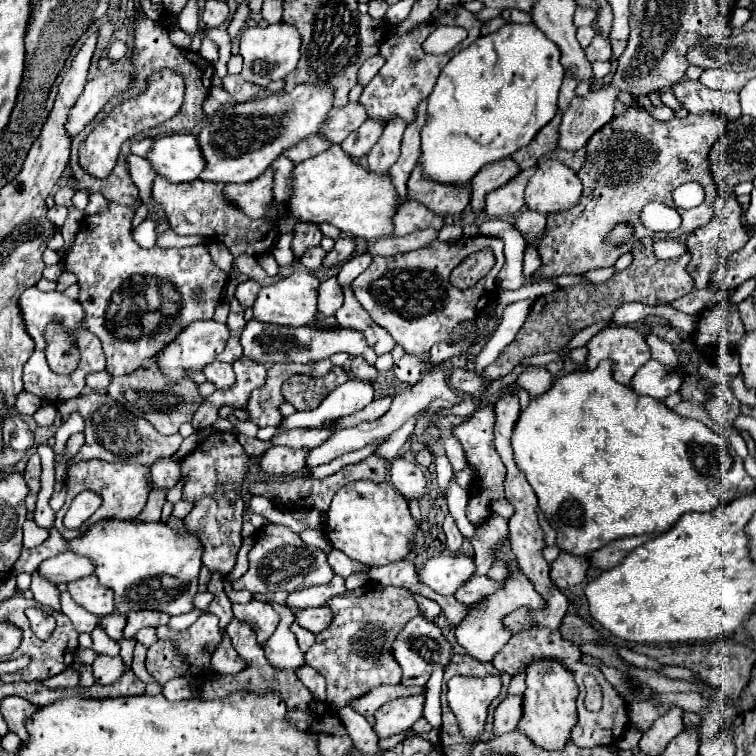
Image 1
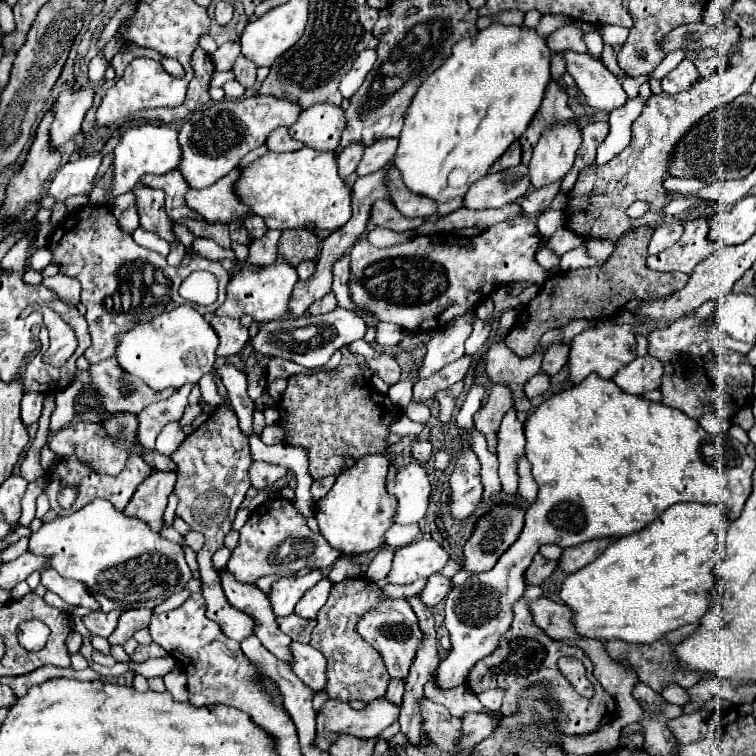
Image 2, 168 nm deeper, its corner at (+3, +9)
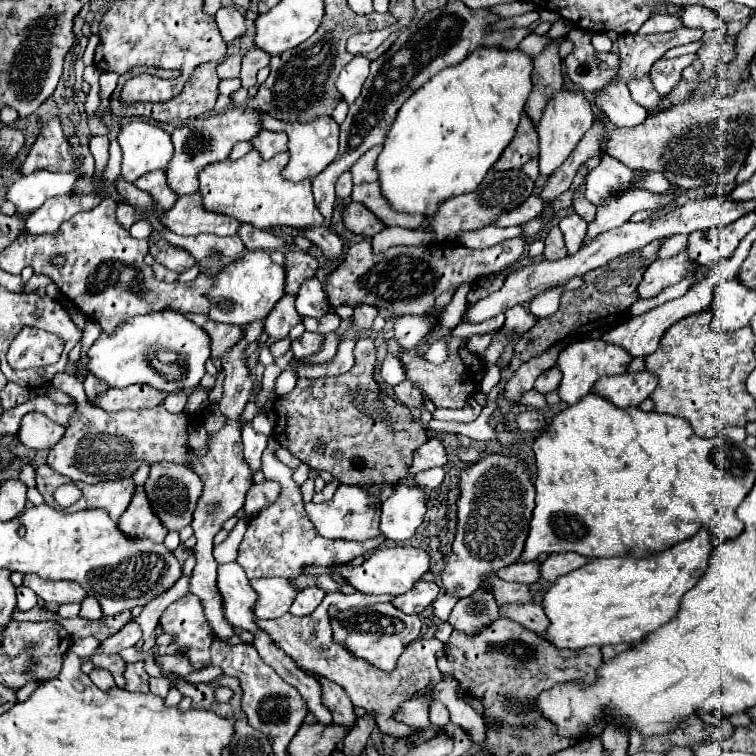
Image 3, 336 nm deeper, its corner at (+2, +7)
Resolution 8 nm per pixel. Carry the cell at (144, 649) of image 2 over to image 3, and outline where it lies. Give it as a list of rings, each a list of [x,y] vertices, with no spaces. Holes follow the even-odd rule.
[[[142,661],[126,665],[124,677],[126,677],[126,687],[124,689],[128,689],[128,691],[142,691],[142,693],[148,691],[148,673],[146,673]]]

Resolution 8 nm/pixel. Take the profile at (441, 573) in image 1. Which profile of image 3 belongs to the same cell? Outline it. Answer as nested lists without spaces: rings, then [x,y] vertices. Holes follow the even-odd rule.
[[[384,547],[374,551],[360,567],[340,567],[338,573],[354,585],[358,591],[368,595],[402,595],[414,587],[414,583],[430,569],[430,553],[418,547]]]

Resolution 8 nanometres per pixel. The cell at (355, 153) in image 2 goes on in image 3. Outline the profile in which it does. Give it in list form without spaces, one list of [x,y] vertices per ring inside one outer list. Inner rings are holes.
[[[344,171],[336,183],[336,197],[346,199],[346,197],[350,197],[350,193],[352,193],[352,173]]]

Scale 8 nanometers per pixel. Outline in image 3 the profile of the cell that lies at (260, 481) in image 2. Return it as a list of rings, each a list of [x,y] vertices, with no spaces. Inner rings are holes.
[[[264,479],[262,483],[254,483],[248,493],[246,493],[246,503],[244,503],[244,513],[246,517],[254,517],[264,509],[266,505],[272,505],[280,493],[280,485],[276,481]]]

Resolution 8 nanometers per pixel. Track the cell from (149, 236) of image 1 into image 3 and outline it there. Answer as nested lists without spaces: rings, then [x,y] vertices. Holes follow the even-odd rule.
[[[142,220],[134,223],[130,228],[130,235],[136,239],[147,239],[152,231],[153,227],[148,220]]]

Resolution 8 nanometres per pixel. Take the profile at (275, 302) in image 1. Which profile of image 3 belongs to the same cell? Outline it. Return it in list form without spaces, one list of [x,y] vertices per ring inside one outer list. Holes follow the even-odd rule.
[[[246,251],[242,259],[230,263],[218,273],[218,285],[210,295],[212,309],[208,317],[218,323],[230,323],[240,327],[258,319],[266,319],[274,305],[284,297],[284,285],[286,285],[284,265],[272,263],[268,253],[264,251]]]

